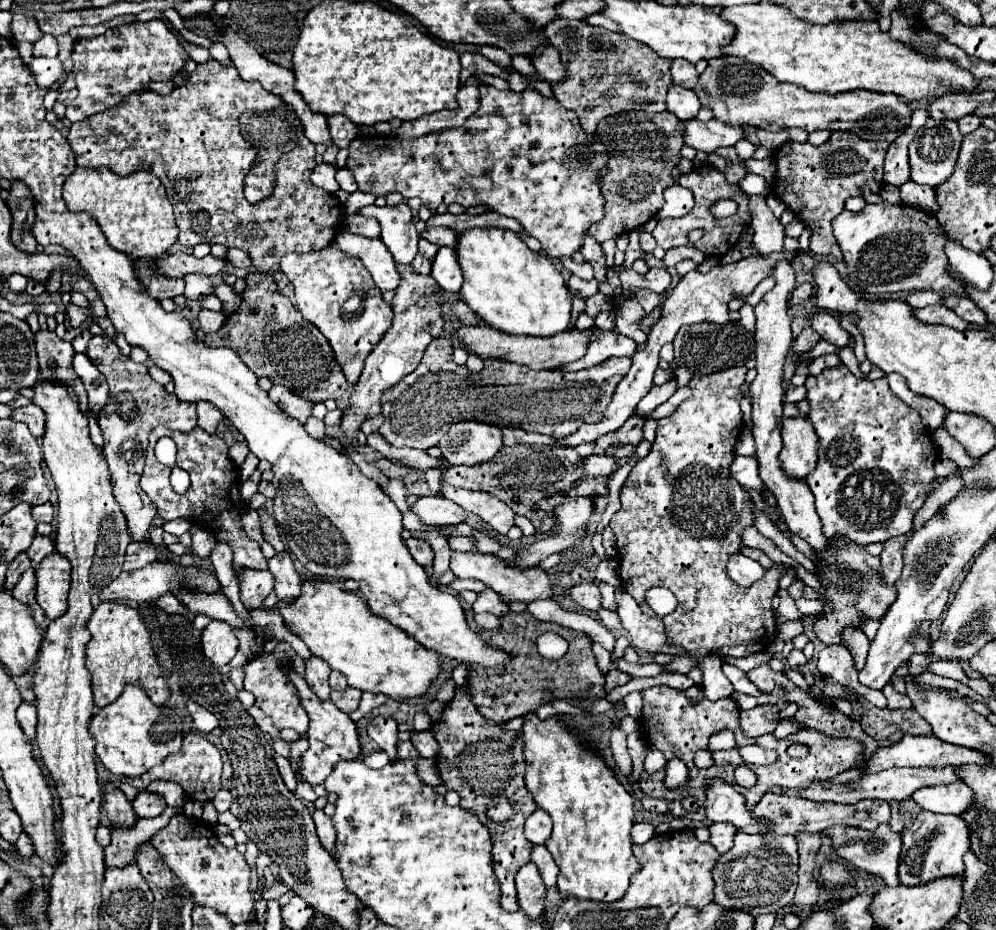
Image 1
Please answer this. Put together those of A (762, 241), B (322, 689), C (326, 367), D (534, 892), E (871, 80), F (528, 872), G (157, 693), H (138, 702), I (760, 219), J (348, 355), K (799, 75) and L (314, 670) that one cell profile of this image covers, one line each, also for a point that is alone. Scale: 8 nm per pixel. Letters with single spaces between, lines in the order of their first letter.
A I
B L
C
D F
E K
G
H
J

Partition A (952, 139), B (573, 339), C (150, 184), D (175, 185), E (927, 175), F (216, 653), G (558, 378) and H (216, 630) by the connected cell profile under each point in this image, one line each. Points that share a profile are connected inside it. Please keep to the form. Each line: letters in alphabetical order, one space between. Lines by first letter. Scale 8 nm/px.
A E
B
C
D
F H
G

